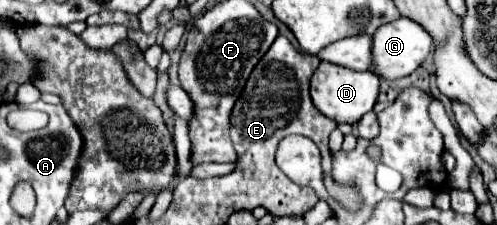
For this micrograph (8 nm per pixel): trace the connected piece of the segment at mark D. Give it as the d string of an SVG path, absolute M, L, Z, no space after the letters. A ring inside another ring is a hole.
M321 63L311 77L311 99L321 115L331 117L337 123L357 123L369 113L379 95L379 79L369 71L351 71L333 63Z

